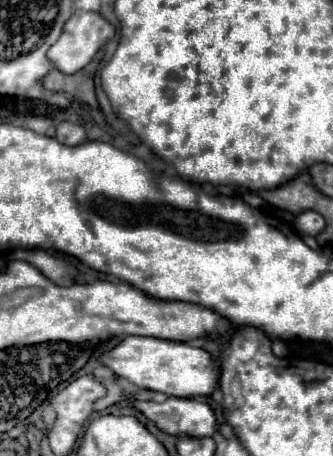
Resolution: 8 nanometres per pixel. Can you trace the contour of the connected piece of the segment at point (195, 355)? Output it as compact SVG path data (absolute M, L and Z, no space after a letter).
M126 336L112 350L100 354L100 364L110 368L114 376L124 378L138 388L178 398L198 398L212 394L218 376L218 370L204 348L194 348L186 342L168 342L144 336Z

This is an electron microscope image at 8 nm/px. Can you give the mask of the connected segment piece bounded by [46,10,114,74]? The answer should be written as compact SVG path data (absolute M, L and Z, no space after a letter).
M74 10L66 20L64 32L48 50L48 60L52 66L64 74L74 74L82 70L98 48L114 36L114 28L98 14Z

